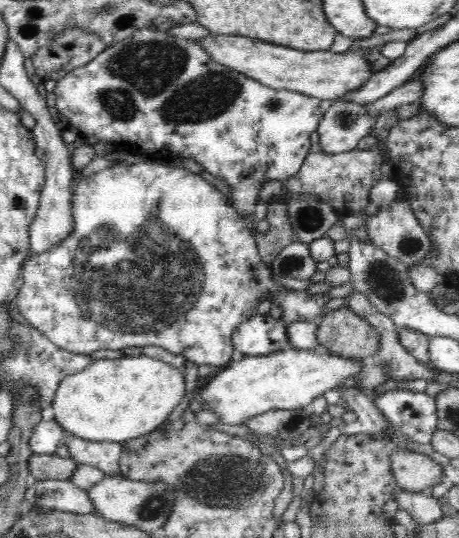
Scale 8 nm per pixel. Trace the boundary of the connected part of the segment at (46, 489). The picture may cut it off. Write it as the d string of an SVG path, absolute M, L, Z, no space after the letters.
M44 480L28 483L25 501L31 506L76 514L94 513L88 491L70 480Z

